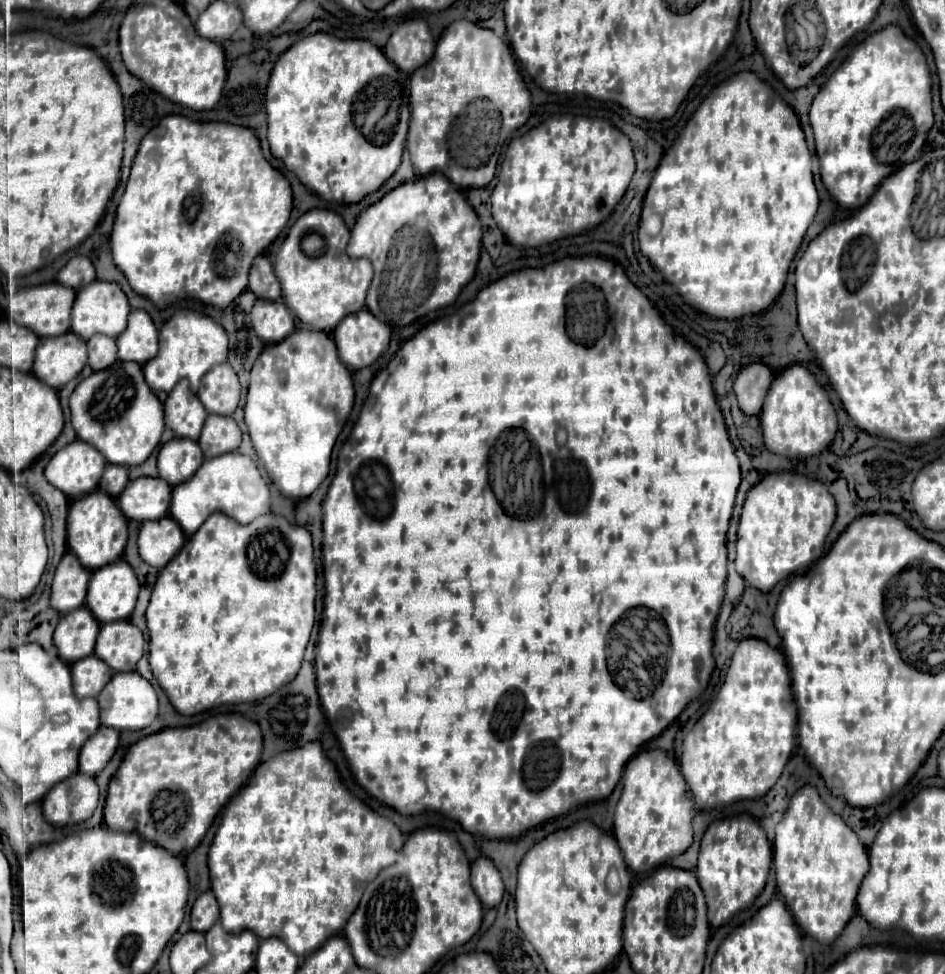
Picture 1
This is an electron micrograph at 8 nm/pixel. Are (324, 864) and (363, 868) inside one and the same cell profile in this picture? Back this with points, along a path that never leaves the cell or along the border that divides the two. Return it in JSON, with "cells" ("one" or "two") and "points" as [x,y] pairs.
{"cells":"one","points":[[344,865]]}

